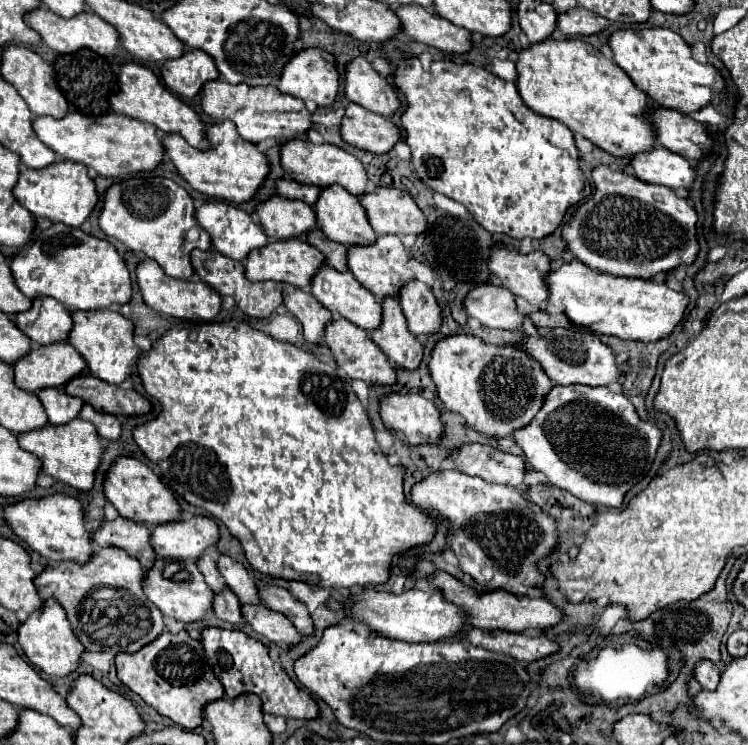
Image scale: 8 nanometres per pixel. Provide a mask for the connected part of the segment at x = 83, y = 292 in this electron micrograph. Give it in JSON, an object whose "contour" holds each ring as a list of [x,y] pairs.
{"contour":[[[54,224],[48,230],[40,230],[28,248],[28,254],[16,256],[10,268],[16,286],[24,296],[32,300],[52,296],[70,310],[104,310],[132,300],[130,272],[116,248],[106,240],[66,224]]]}

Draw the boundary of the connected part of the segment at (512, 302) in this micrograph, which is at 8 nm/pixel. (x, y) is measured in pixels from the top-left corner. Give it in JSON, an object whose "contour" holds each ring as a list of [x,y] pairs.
{"contour":[[[484,284],[466,296],[464,308],[468,316],[480,320],[488,328],[520,330],[526,314],[516,306],[516,296],[498,284]]]}

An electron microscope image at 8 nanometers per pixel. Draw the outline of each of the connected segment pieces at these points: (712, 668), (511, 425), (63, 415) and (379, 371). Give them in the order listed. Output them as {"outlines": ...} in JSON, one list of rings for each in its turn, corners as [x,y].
{"outlines":[[[[708,660],[700,662],[700,666],[696,666],[696,672],[694,672],[694,678],[702,684],[702,688],[706,690],[716,690],[718,682],[720,682],[720,668]]],[[[468,334],[442,338],[430,358],[430,374],[446,410],[464,416],[466,426],[488,438],[508,438],[528,426],[552,390],[542,366],[518,346],[494,346]]],[[[56,388],[56,390],[40,390],[38,398],[40,398],[44,410],[48,412],[50,424],[56,424],[56,426],[64,426],[64,424],[72,422],[74,418],[78,418],[78,412],[84,406],[84,402],[80,398],[68,396],[60,388]]],[[[334,318],[332,324],[328,324],[324,342],[332,350],[338,366],[354,380],[364,380],[366,384],[380,384],[380,386],[390,386],[396,384],[396,370],[384,356],[384,352],[372,342],[366,330],[360,330],[358,326],[352,326],[346,318]]]]}

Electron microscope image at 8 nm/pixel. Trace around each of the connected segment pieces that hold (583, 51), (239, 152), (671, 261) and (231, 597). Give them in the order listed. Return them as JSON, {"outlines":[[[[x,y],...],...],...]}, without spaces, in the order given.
{"outlines":[[[[548,38],[540,44],[534,44],[528,50],[522,50],[518,54],[516,62],[518,70],[518,92],[524,98],[524,104],[532,108],[536,114],[542,114],[546,118],[554,118],[562,124],[566,124],[574,134],[582,134],[588,138],[594,146],[602,148],[604,152],[618,156],[618,158],[634,158],[640,152],[648,152],[656,144],[656,130],[654,126],[644,120],[646,110],[650,106],[648,96],[634,86],[634,82],[620,70],[620,66],[606,58],[600,50],[592,48],[584,40],[554,40]]],[[[232,120],[214,124],[208,132],[208,140],[214,146],[208,152],[200,152],[200,150],[192,148],[188,142],[184,142],[184,138],[180,138],[176,134],[166,134],[164,146],[168,146],[168,156],[176,164],[180,176],[194,190],[198,190],[210,198],[218,198],[218,200],[226,200],[226,202],[234,202],[234,204],[252,200],[256,196],[258,188],[264,184],[266,176],[270,174],[270,164],[268,164],[266,156],[256,148],[256,144],[244,140],[238,134]]],[[[608,166],[594,168],[592,178],[594,192],[562,232],[568,250],[574,252],[580,262],[606,274],[652,278],[658,272],[670,272],[686,264],[686,244],[688,264],[696,260],[700,250],[696,236],[698,214],[684,198],[678,198],[674,190],[642,182],[628,172],[610,170]]],[[[226,588],[220,594],[216,594],[214,614],[220,620],[226,620],[230,624],[242,624],[244,622],[244,618],[242,618],[242,604],[240,604],[238,596],[230,588]]]]}

